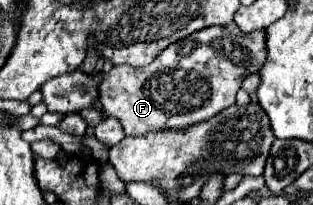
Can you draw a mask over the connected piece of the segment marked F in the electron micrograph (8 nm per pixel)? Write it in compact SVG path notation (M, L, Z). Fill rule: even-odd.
M234 22L228 26L210 26L170 44L152 64L144 68L122 64L104 72L100 102L108 116L122 122L128 136L168 128L184 130L232 106L244 76L258 74L264 60L264 32L256 30L252 34L244 34Z

